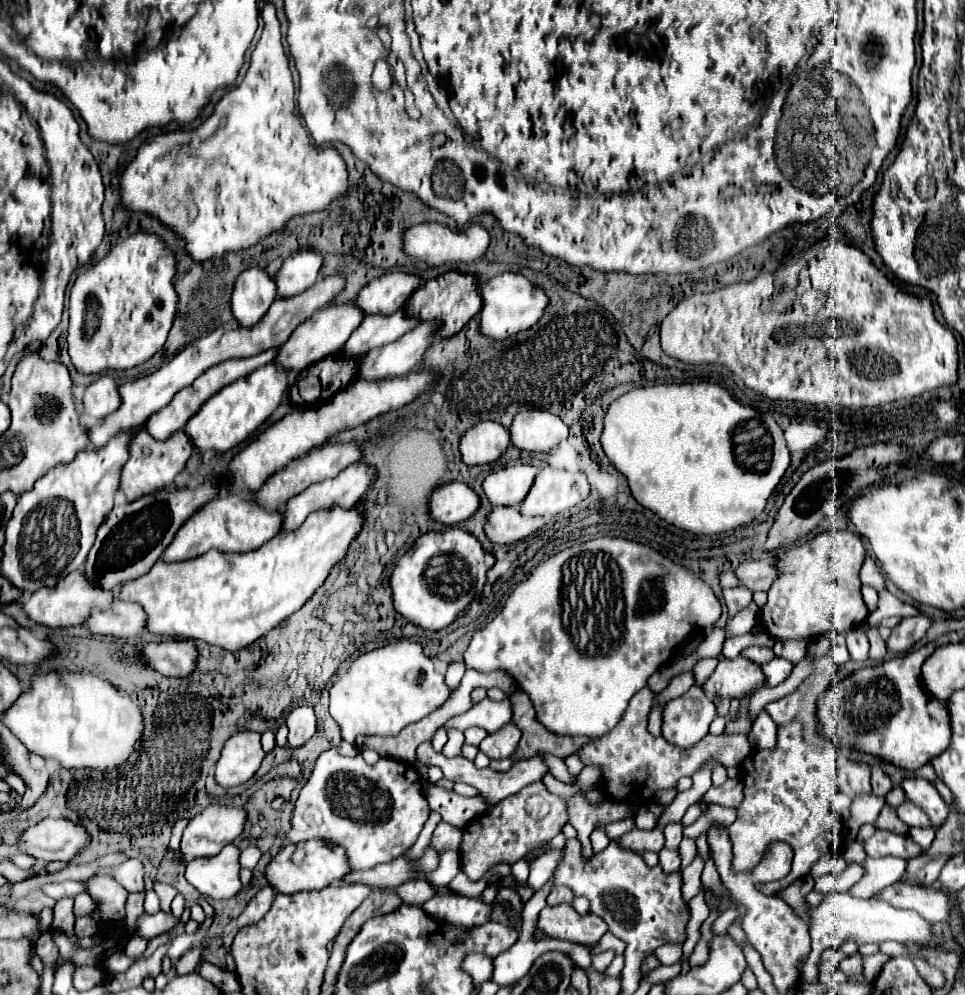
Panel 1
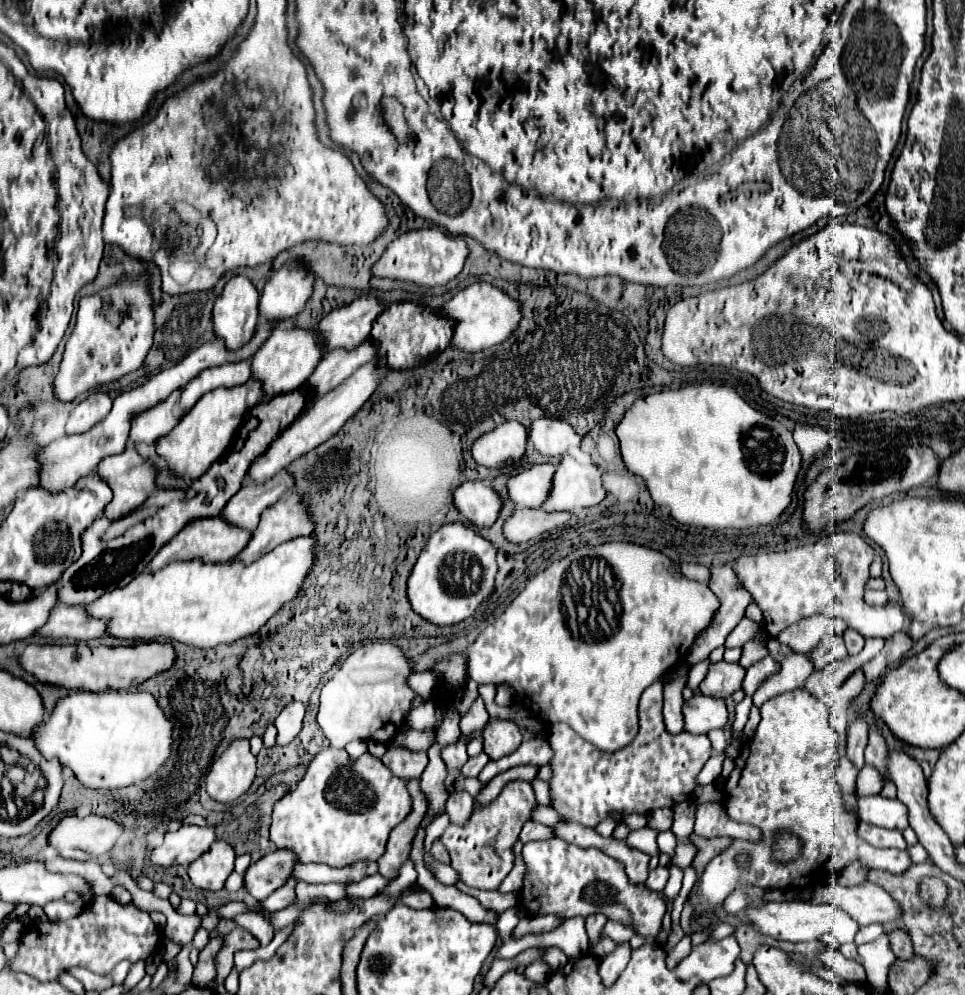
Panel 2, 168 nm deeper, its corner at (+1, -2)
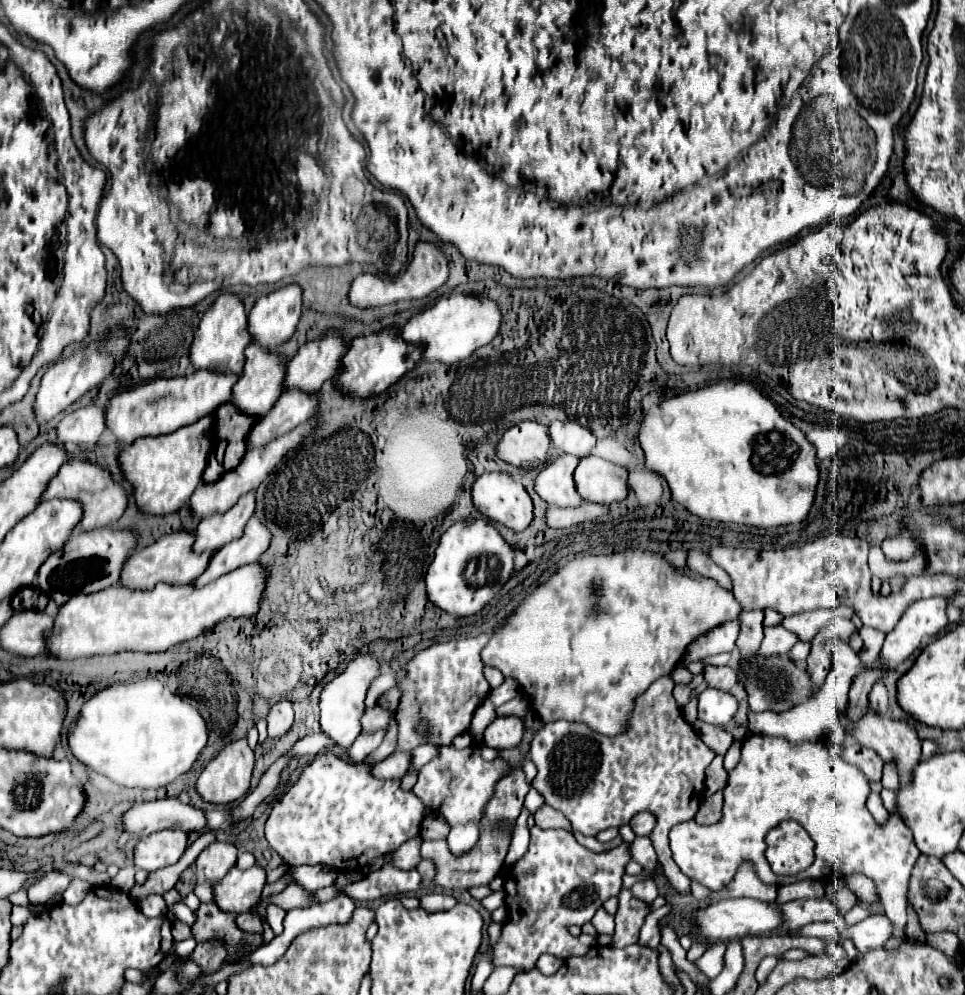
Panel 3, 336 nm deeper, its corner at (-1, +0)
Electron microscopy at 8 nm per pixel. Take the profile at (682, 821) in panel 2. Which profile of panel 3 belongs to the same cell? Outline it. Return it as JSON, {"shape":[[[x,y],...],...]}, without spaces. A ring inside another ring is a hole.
{"shape":[[[752,734],[742,744],[740,762],[736,764],[734,770],[728,772],[728,786],[724,788],[724,810],[722,810],[720,822],[716,822],[712,826],[702,826],[694,820],[676,824],[668,835],[670,849],[674,852],[674,860],[676,860],[678,868],[690,880],[704,884],[712,892],[724,890],[726,884],[730,884],[734,880],[736,870],[740,868],[742,862],[748,862],[764,884],[782,884],[782,886],[798,882],[798,880],[806,880],[806,878],[818,880],[818,878],[834,876],[834,874],[840,878],[848,878],[852,874],[864,874],[870,880],[874,880],[878,894],[880,894],[880,902],[884,904],[886,916],[894,922],[894,934],[884,944],[886,948],[894,950],[904,938],[906,904],[908,904],[906,902],[906,884],[908,884],[910,872],[920,856],[920,850],[914,844],[910,828],[896,814],[890,814],[890,820],[886,824],[874,822],[872,814],[866,808],[868,794],[870,794],[870,788],[868,788],[868,780],[864,778],[864,774],[856,766],[844,762],[834,748],[830,748],[826,744],[810,744],[810,742],[792,746],[784,738]],[[782,820],[796,820],[798,824],[802,824],[804,830],[808,830],[810,838],[816,844],[814,864],[794,876],[774,874],[764,856],[764,852],[766,852],[764,838],[766,838],[768,830],[778,826]]]}

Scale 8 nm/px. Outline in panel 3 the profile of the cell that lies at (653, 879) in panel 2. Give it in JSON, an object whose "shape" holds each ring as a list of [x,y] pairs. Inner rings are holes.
{"shape":[[[648,878],[648,880],[638,880],[630,890],[632,890],[632,896],[634,896],[634,898],[638,898],[638,900],[642,900],[642,902],[646,902],[646,904],[654,902],[656,896],[658,896],[658,890],[656,890],[656,884],[654,884],[652,878]]]}

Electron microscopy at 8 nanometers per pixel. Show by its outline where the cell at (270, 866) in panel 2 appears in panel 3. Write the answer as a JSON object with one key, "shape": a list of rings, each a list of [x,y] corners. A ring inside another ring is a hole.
{"shape":[[[252,866],[248,870],[230,868],[224,880],[214,884],[214,904],[222,912],[242,914],[260,902],[260,892],[266,884],[264,870]]]}

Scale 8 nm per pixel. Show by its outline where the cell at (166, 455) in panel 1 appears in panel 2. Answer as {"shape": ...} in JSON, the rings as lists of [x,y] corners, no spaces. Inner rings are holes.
{"shape":[[[128,446],[122,454],[116,456],[108,456],[100,462],[98,466],[98,474],[110,484],[114,498],[112,502],[106,506],[104,516],[110,520],[118,520],[126,514],[130,514],[136,506],[140,506],[150,494],[156,492],[156,468],[152,464],[150,458],[144,458],[138,454],[138,450],[134,446]]]}

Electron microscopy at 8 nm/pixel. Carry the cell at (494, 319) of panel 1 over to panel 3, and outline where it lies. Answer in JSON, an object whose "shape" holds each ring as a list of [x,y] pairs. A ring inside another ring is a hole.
{"shape":[[[452,294],[448,298],[440,298],[424,312],[414,314],[402,328],[400,336],[406,338],[408,344],[424,348],[422,360],[456,364],[470,358],[478,348],[486,346],[498,334],[498,328],[500,328],[500,310],[496,302],[468,294]]]}

